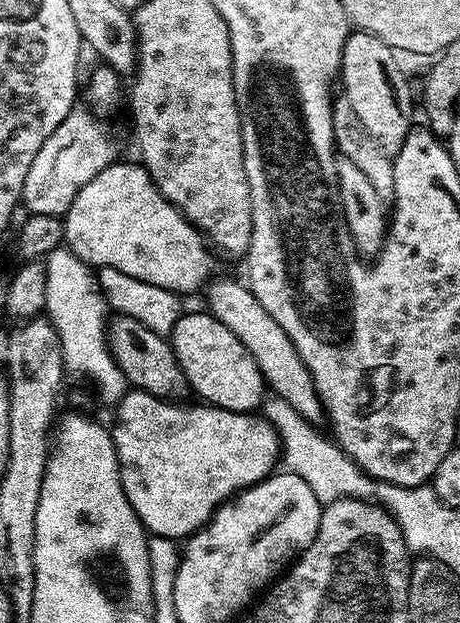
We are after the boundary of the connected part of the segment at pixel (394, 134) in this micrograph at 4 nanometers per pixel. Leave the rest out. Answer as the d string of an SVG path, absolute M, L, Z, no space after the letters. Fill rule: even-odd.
M356 29L351 32L342 49L342 65L338 76L339 82L344 82L343 98L354 105L354 113L358 113L362 125L366 125L366 133L382 145L388 155L399 156L400 150L405 150L413 130L412 95L408 92L408 83L396 64L397 52L385 45L378 37Z

